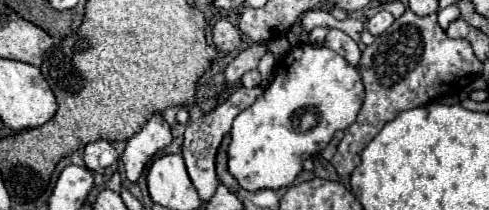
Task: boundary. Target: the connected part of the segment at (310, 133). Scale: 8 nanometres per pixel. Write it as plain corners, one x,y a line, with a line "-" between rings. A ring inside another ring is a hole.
304,44
294,48
278,64
272,84
258,96
258,100
250,108
242,110
236,116
230,130
232,140
228,146
228,170
248,192
258,192
266,188
278,190
290,186
294,178
302,172
304,156
308,154
308,158
312,158
316,152
322,152
336,130
346,130
356,120
356,114
362,108
362,100
364,86
360,74
342,56
326,46
316,44

